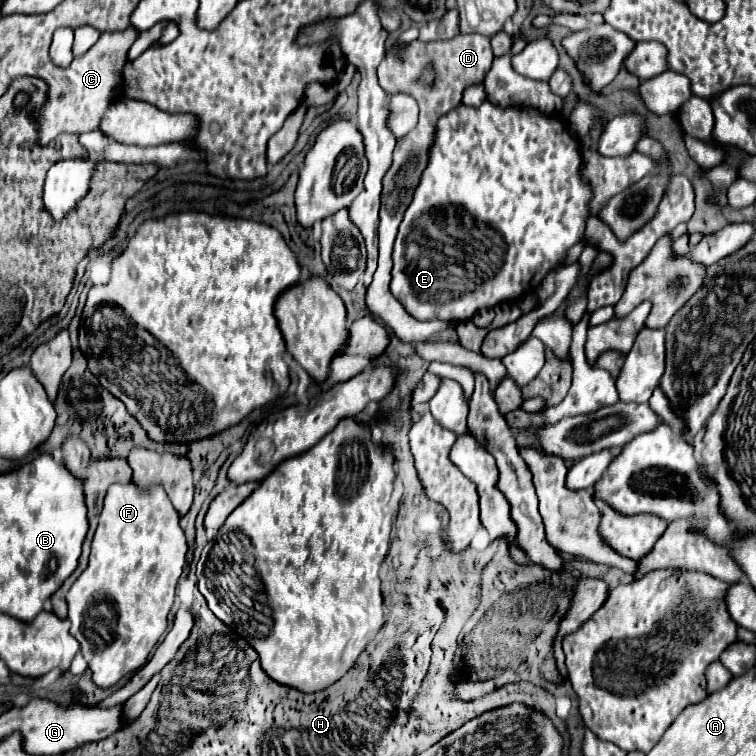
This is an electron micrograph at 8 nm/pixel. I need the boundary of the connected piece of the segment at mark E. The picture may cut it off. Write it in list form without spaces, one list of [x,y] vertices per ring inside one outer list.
[[[485,99],[481,107],[469,107],[469,105],[461,103],[459,107],[449,111],[447,115],[443,115],[435,127],[435,141],[431,145],[427,169],[423,171],[423,179],[419,181],[419,185],[413,193],[411,205],[407,207],[401,227],[399,227],[399,235],[397,235],[395,249],[393,249],[391,293],[419,321],[431,321],[431,319],[467,321],[479,309],[493,309],[495,305],[499,305],[503,301],[515,301],[523,293],[535,291],[535,287],[545,279],[545,275],[551,269],[565,265],[569,249],[585,237],[587,219],[591,215],[589,201],[593,195],[593,187],[583,179],[581,165],[583,165],[583,157],[581,157],[579,141],[571,135],[569,125],[559,115],[543,113],[529,105],[501,107],[501,105],[491,103],[489,99]]]

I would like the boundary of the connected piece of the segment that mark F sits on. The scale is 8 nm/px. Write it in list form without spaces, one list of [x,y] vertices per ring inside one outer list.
[[[129,481],[129,485],[111,485],[105,495],[99,527],[91,543],[89,565],[67,593],[71,635],[81,643],[83,655],[93,671],[93,681],[101,687],[111,687],[123,675],[139,669],[167,629],[167,615],[175,601],[175,587],[187,553],[179,519],[179,513],[175,513],[171,499],[161,485],[141,489]]]

